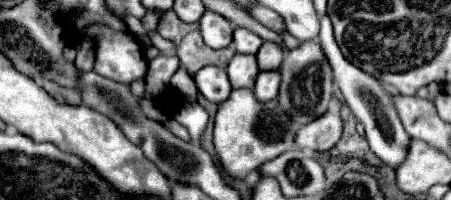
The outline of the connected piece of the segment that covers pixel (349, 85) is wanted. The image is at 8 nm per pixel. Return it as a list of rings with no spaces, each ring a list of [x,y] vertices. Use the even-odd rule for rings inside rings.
[[[328,17],[322,19],[322,29],[320,29],[320,35],[318,35],[318,43],[322,47],[322,53],[326,55],[330,67],[332,67],[332,73],[334,73],[334,83],[338,85],[338,89],[342,91],[344,95],[344,103],[348,105],[348,109],[352,111],[352,115],[364,125],[364,131],[366,131],[366,141],[370,145],[370,149],[390,167],[398,167],[398,163],[404,161],[404,155],[406,155],[406,147],[408,147],[408,133],[404,131],[402,123],[400,123],[400,117],[396,113],[396,107],[392,103],[392,95],[384,89],[384,85],[374,79],[372,75],[364,73],[362,69],[358,69],[356,65],[352,65],[348,59],[344,59],[344,55],[340,53],[336,41],[334,41],[334,35],[332,35],[332,23]]]

